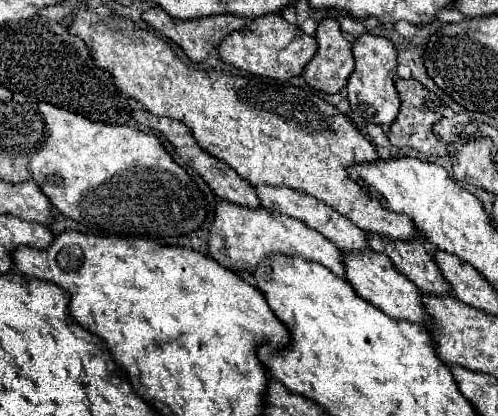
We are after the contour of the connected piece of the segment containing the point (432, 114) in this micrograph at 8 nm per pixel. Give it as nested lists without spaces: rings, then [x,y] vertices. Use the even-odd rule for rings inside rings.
[[[396,79],[396,91],[400,93],[400,111],[398,117],[394,119],[394,123],[390,125],[388,131],[388,139],[392,145],[396,147],[412,147],[424,155],[446,155],[446,147],[436,139],[436,135],[432,133],[432,125],[434,121],[438,121],[442,117],[442,101],[438,95],[434,95],[432,91],[428,91],[422,83],[418,83],[416,79]]]

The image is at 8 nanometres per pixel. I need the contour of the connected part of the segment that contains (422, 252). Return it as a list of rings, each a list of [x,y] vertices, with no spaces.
[[[366,233],[366,241],[370,243],[370,249],[384,253],[420,291],[442,291],[442,295],[450,295],[450,287],[442,283],[442,275],[438,275],[438,267],[434,267],[434,259],[430,259],[422,237],[402,241],[378,233]]]

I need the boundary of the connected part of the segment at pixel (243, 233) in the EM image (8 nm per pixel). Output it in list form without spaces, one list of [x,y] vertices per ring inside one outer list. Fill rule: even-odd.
[[[220,201],[214,209],[214,221],[208,233],[208,249],[210,249],[210,255],[222,267],[232,271],[252,273],[264,261],[264,255],[286,253],[286,255],[298,255],[308,261],[322,263],[334,275],[344,277],[344,267],[340,265],[342,251],[334,243],[318,235],[318,231],[306,227],[302,221],[292,219],[288,215],[278,215],[276,211],[266,211],[264,207],[250,209],[236,203]]]

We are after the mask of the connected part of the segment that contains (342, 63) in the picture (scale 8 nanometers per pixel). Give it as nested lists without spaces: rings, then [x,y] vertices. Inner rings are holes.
[[[322,19],[314,39],[318,43],[318,51],[304,67],[302,77],[318,91],[338,93],[354,69],[350,43],[344,39],[336,19]]]

